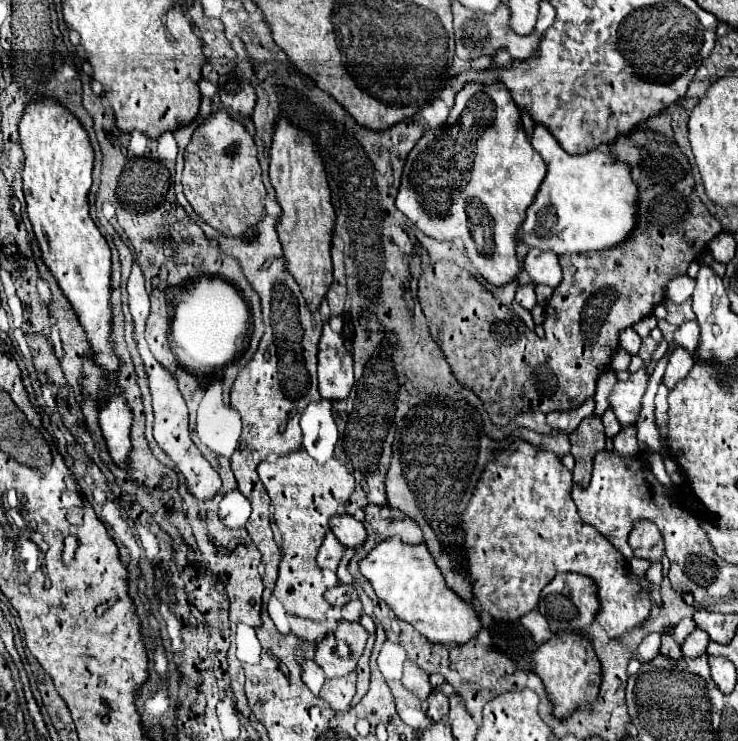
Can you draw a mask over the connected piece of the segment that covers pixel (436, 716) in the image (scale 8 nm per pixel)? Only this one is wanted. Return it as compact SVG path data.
M434 689L432 695L428 697L428 717L432 721L448 719L448 697L440 689Z

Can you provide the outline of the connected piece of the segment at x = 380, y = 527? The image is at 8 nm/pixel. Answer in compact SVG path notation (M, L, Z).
M368 505L366 523L372 525L382 537L400 537L404 543L424 543L420 527L400 509L392 509L390 505Z

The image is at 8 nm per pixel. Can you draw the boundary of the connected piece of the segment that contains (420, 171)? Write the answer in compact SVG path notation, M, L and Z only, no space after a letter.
M470 83L456 95L446 125L434 133L436 137L422 137L404 161L404 175L396 197L398 211L432 239L460 241L468 259L486 283L502 287L516 281L522 271L516 259L516 231L546 177L546 163L528 143L512 95L500 83Z

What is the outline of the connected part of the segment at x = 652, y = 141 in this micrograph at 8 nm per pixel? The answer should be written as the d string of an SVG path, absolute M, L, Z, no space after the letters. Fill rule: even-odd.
M638 129L630 135L620 135L612 149L620 161L626 161L632 167L634 181L640 185L638 227L634 229L630 241L608 253L560 255L564 277L546 303L544 339L526 329L510 307L502 305L476 277L456 263L438 261L428 265L418 279L418 301L426 315L432 339L440 345L454 377L484 401L484 409L498 427L508 425L508 421L522 411L570 411L582 405L584 399L592 397L598 375L606 371L612 361L612 353L618 347L620 331L650 317L654 307L666 299L664 289L668 281L684 275L688 265L696 259L694 241L698 241L698 245L706 245L712 237L722 233L722 225L714 219L714 215L710 215L706 205L696 195L690 163L676 143L664 139L662 133Z

